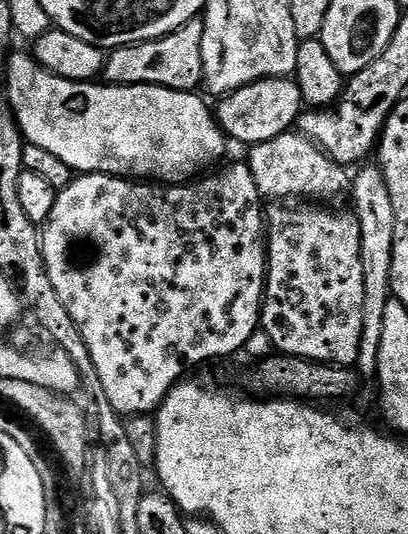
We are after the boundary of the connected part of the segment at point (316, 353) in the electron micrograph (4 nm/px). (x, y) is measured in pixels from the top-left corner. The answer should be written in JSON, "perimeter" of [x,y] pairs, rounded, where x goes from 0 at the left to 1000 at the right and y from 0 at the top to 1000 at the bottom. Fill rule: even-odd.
{"perimeter":[[[762,386],[772,390],[684,390],[674,399],[657,403],[650,412],[650,427],[659,436],[659,448],[654,449],[654,536],[645,543],[645,581],[640,586],[640,614],[652,622],[657,633],[664,637],[667,646],[691,665],[699,667],[735,667],[750,674],[775,674],[789,682],[848,682],[853,685],[868,684],[880,670],[880,650],[885,648],[885,610],[890,609],[890,575],[895,573],[895,513],[885,506],[885,423],[880,412],[858,395],[850,397],[789,397],[789,388]]]}

